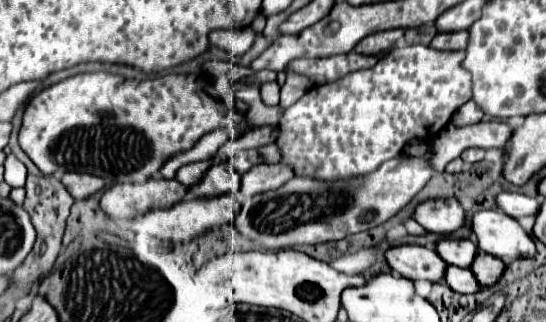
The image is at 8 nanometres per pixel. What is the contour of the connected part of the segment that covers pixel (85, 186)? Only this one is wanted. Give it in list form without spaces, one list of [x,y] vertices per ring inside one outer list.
[[[66,172],[62,178],[62,184],[70,192],[74,200],[84,200],[94,196],[98,190],[104,188],[104,180],[92,174],[78,174],[78,172]]]

